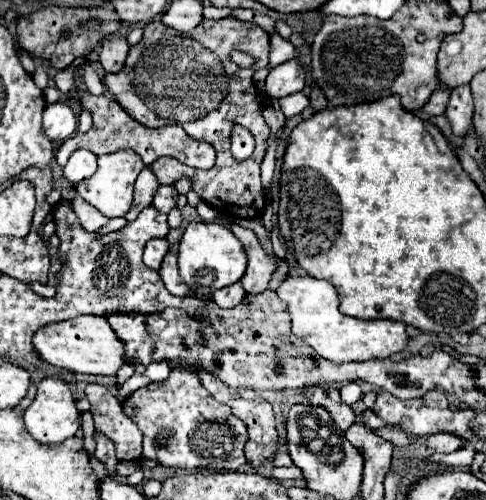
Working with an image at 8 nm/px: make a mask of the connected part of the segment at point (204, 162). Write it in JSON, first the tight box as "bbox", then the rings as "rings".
{"bbox":[57,92,215,170],"rings":[[[89,92],[81,94],[81,108],[89,110],[93,114],[93,126],[89,132],[85,132],[83,136],[71,136],[67,138],[59,152],[57,152],[57,164],[63,168],[69,160],[69,156],[77,150],[77,148],[87,148],[91,152],[99,154],[111,154],[111,152],[119,152],[119,150],[133,150],[135,154],[141,156],[141,160],[145,164],[153,164],[157,158],[161,156],[171,156],[177,158],[179,162],[193,166],[193,168],[201,168],[201,170],[209,170],[215,164],[215,150],[205,144],[205,142],[197,142],[193,138],[189,138],[185,134],[185,130],[181,130],[179,126],[165,126],[165,128],[145,128],[139,122],[135,122],[111,96],[103,94],[103,96],[93,96]]]}

